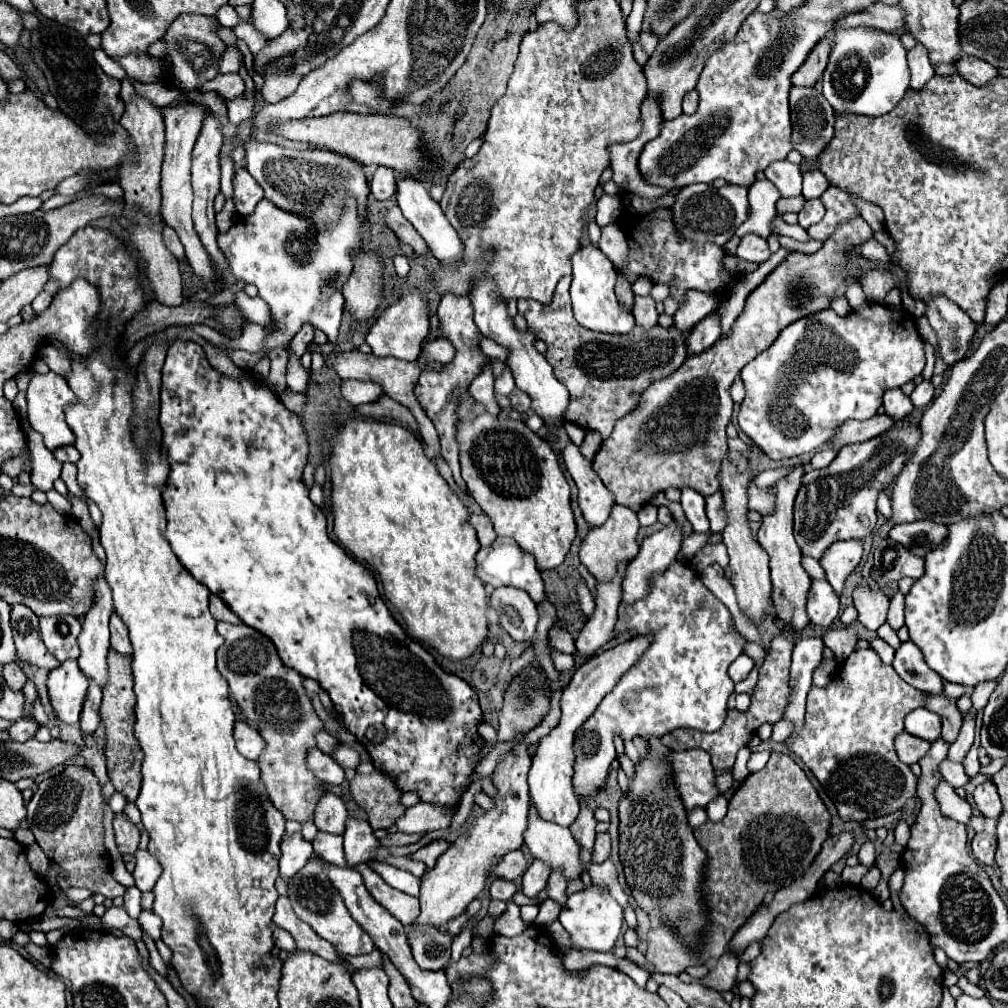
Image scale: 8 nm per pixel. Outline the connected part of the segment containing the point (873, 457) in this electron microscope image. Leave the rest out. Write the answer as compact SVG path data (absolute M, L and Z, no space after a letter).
M909 423L903 427L891 427L867 443L847 445L825 469L807 471L795 499L795 541L801 553L821 559L835 541L853 539L855 535L871 535L877 525L879 493L895 481L919 441L919 425Z

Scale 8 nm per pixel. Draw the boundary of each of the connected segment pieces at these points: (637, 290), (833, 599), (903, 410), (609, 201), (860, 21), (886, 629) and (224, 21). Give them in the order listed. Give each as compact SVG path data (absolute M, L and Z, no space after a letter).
M645 277L638 278L632 285L632 291L635 295L648 295L653 288L654 283Z
M813 581L807 595L807 615L813 625L829 627L839 615L839 597L827 581Z
M891 389L891 391L885 391L883 395L883 407L885 407L885 413L895 421L895 423L901 423L909 417L909 413L913 411L913 403L911 399L901 393L901 389Z
M603 195L597 201L597 225L599 227L607 227L611 223L617 223L623 215L623 203L621 199L613 197L613 195Z
M875 3L875 5L869 5L867 9L859 11L859 13L849 13L847 17L839 19L835 25L835 31L861 27L861 25L863 27L875 27L881 31L893 31L893 29L905 25L905 19L903 19L903 13L897 5L889 7L883 3Z
M883 623L883 625L877 629L877 637L879 637L879 639L883 639L883 641L887 641L893 649L897 649L897 647L899 647L899 643L901 643L901 641L899 641L899 637L897 637L897 633L895 633L887 623Z
M223 5L219 11L217 11L217 21L223 25L223 27L235 27L235 25L239 25L241 23L241 19L237 17L237 13L235 13L235 9L231 7L231 5Z

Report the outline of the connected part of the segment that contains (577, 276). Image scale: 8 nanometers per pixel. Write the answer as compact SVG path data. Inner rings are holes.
M593 245L581 247L573 257L573 281L571 281L571 301L573 313L581 327L599 331L599 333L629 333L635 327L635 317L631 311L619 305L619 299L613 291L617 269L613 263Z

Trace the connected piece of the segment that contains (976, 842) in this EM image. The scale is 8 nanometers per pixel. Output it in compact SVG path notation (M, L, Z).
M975 833L973 841L971 841L971 851L975 861L983 863L983 865L995 865L995 849L997 849L997 841L991 833Z

